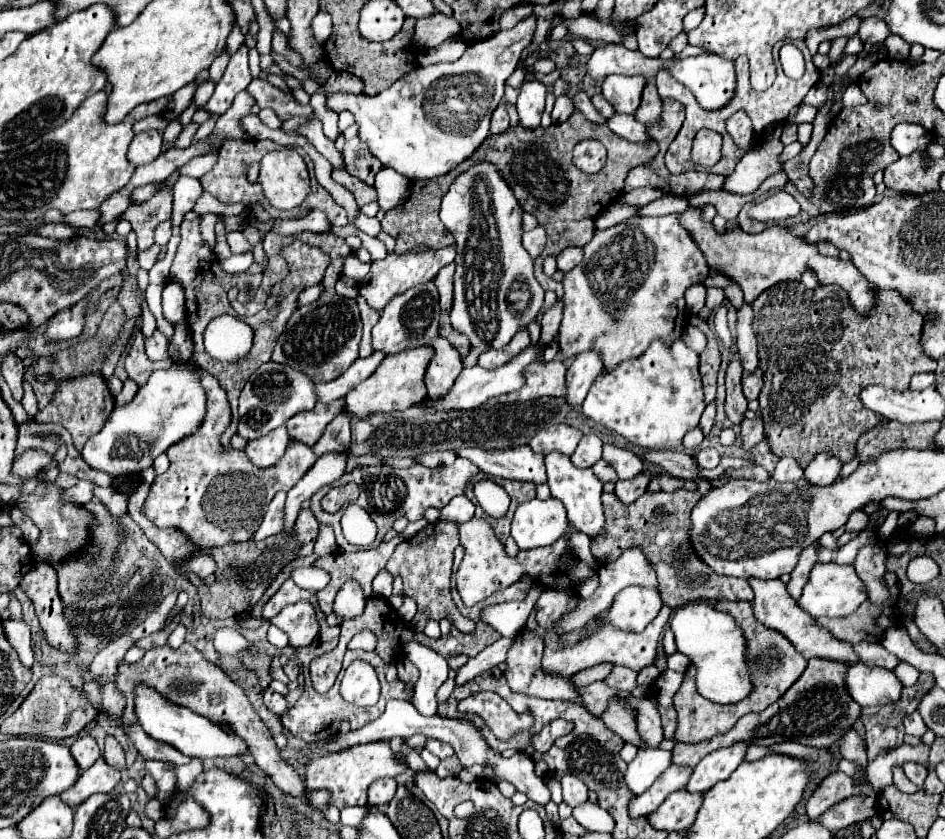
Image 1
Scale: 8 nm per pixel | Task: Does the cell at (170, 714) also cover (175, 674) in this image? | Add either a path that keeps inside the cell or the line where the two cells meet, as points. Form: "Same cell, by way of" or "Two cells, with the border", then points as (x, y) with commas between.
Two cells, with the border (134, 688), (138, 683), (149, 685), (153, 690), (159, 691), (173, 704), (188, 707), (188, 709), (210, 719)

